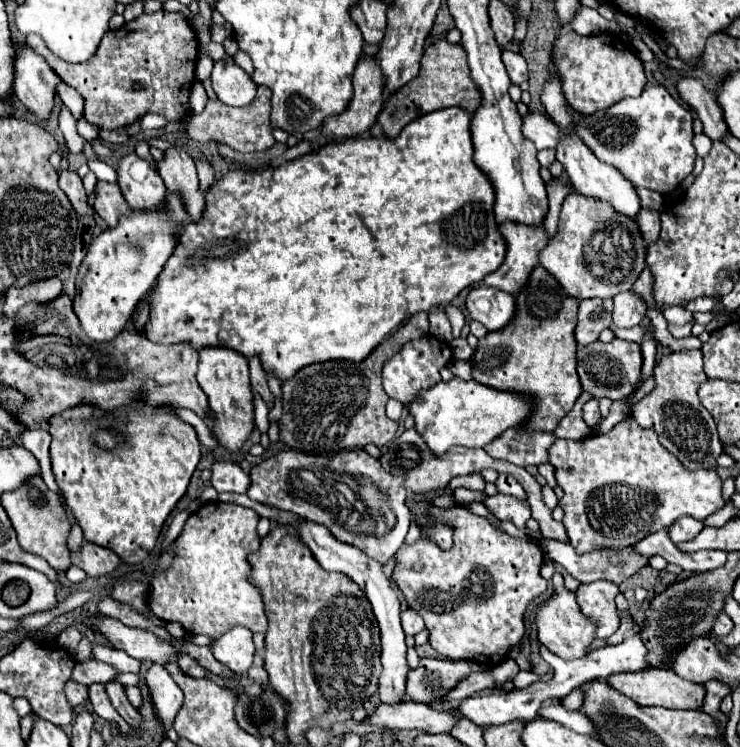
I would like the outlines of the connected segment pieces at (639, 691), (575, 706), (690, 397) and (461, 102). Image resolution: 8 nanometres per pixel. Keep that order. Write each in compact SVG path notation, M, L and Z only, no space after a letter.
M651 667L651 669L643 669L635 673L611 675L607 683L611 683L615 689L619 689L623 695L631 697L639 705L655 705L655 707L667 707L667 709L701 709L705 701L705 693L707 693L705 685L687 681L675 675L671 669L663 669L663 667L659 669Z
M579 687L577 689L573 689L567 697L563 697L563 707L565 709L569 709L569 711L579 711L581 709L581 703L583 703L583 693L579 691Z
M677 351L665 355L657 361L653 375L657 385L633 407L633 419L641 427L653 429L659 435L661 445L665 445L685 469L717 469L717 457L723 453L723 443L719 441L711 413L707 413L697 395L701 383L707 381L701 351Z
M441 39L425 49L419 75L387 99L387 107L383 107L377 121L381 123L385 135L389 139L393 139L413 119L427 115L431 111L437 111L437 109L453 107L453 105L459 105L459 107L467 109L469 113L475 113L477 107L481 105L481 91L475 89L475 83L471 79L471 69L467 65L465 49L461 45L453 45L445 39Z

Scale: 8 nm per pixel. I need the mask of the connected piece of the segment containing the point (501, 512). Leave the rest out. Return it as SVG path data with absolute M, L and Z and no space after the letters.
M497 495L497 517L501 521L511 521L517 529L525 529L525 523L531 517L531 511L523 501L511 495Z

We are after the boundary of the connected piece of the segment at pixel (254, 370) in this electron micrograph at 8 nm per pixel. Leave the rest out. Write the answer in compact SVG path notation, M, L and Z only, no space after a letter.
M251 357L249 359L249 371L251 371L251 385L255 391L259 391L259 395L265 399L265 403L269 407L273 407L273 393L269 391L269 385L267 385L267 373L263 371L263 365L261 365L261 359L259 357Z

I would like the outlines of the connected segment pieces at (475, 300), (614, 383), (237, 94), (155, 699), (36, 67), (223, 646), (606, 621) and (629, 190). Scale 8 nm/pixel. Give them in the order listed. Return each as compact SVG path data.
M477 285L467 295L469 317L481 321L489 331L505 329L517 315L515 297L501 289Z
M613 339L611 343L595 341L587 347L579 347L577 351L577 373L581 379L581 387L595 399L609 397L613 401L619 401L629 397L635 391L637 381L641 379L641 365L643 365L641 347L637 343L623 339Z
M233 37L225 39L223 47L225 47L225 51L227 51L229 57L223 59L223 61L215 61L215 67L213 67L213 73L211 73L213 91L217 93L217 99L223 101L225 105L231 105L231 107L247 107L255 99L257 85L231 59L231 55L237 53L237 49L239 49L235 45L235 39Z
M151 665L145 673L145 683L151 693L151 705L155 711L155 717L163 731L173 727L173 719L177 711L183 705L183 691L179 685L171 679L167 669L161 665Z
M27 45L17 51L15 61L15 95L17 99L39 119L49 121L53 113L53 99L57 93L57 85L61 83L59 75L43 61L31 53Z
M237 625L233 629L229 629L219 641L213 643L213 655L217 661L221 661L223 665L227 665L233 673L243 675L253 661L253 653L255 653L255 643L253 643L253 633L251 629Z
M595 581L583 583L577 589L577 601L583 613L597 621L599 633L597 637L611 637L619 629L619 617L615 607L615 597L619 595L619 587L613 581Z
M569 135L565 137L559 147L557 147L557 161L565 167L569 179L571 179L571 185L573 189L579 193L579 195L585 195L585 197L593 197L601 203L607 203L611 205L617 213L621 215L627 215L631 219L637 219L639 211L641 211L641 203L639 203L639 197L637 197L637 191L633 187L631 181L627 181L619 171L615 171L611 165L607 163L601 163L593 153L591 149L587 149L587 145L583 145L581 141L577 141L575 135Z

